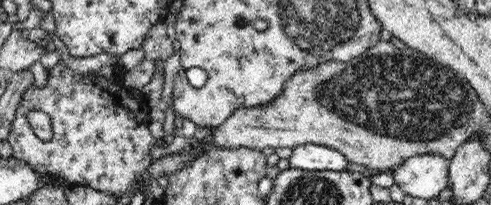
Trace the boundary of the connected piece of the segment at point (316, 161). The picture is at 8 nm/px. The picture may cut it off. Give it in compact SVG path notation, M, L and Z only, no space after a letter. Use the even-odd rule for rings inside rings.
M306 144L295 147L290 158L290 166L303 170L345 171L349 170L348 160L330 146Z

